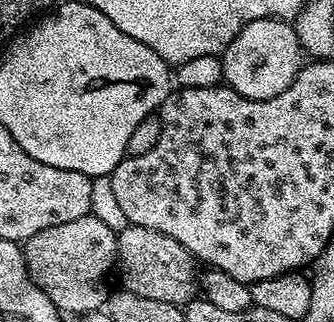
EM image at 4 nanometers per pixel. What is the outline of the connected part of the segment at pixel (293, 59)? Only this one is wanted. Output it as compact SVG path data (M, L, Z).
M256 19L229 43L220 58L220 63L226 78L225 83L230 88L242 97L267 100L283 93L291 85L302 67L303 60L302 47L289 21Z

